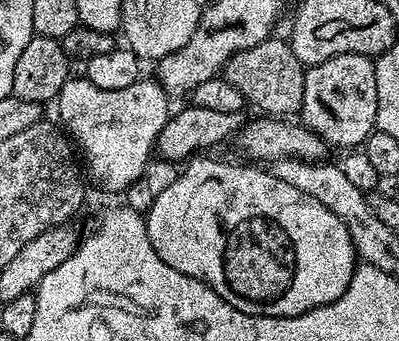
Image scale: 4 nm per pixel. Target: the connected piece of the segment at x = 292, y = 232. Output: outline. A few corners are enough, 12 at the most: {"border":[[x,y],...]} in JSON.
{"border":[[191,159],[144,213],[244,314],[336,302],[354,243],[265,167]]}

